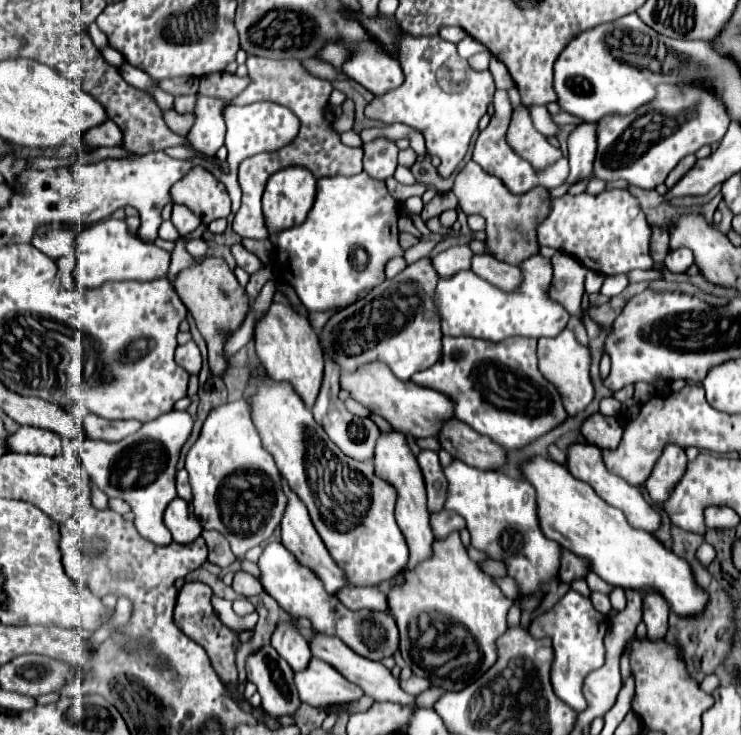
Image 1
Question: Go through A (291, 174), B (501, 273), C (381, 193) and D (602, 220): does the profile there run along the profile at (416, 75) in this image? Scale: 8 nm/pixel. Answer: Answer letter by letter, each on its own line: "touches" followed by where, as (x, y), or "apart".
A: apart
B: apart
C: apart
D: apart

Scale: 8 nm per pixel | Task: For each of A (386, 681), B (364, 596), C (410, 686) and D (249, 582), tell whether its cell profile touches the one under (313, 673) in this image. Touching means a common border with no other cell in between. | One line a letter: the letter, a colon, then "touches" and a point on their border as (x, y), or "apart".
A: touches (340, 673)
B: apart
C: apart
D: apart

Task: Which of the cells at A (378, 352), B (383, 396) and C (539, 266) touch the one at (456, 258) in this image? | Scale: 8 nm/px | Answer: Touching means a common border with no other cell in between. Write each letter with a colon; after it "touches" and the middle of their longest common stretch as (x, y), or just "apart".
A: touches (434, 268)
B: apart
C: touches (454, 274)

